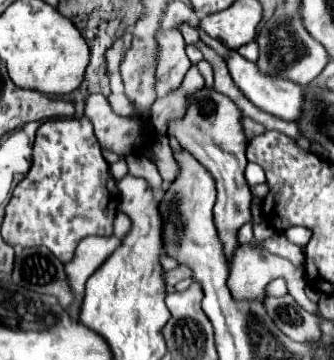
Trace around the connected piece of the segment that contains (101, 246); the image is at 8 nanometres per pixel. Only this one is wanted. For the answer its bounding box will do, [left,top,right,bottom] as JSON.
[64,237,120,319]

